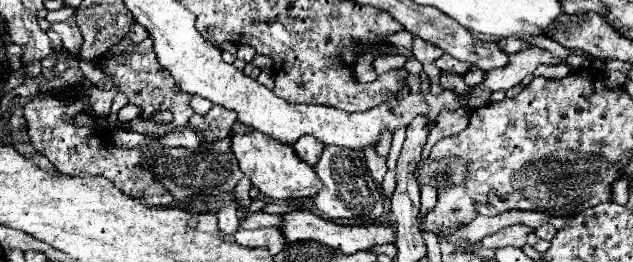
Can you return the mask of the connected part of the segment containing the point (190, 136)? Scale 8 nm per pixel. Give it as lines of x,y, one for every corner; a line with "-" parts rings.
190,129
180,133
169,133
161,138
161,142
169,142
169,147
183,146
192,150
196,150
200,145
198,136

